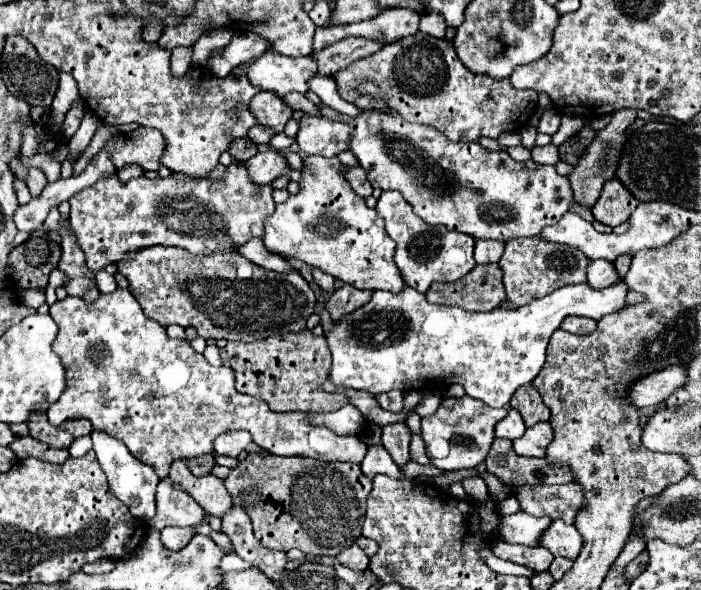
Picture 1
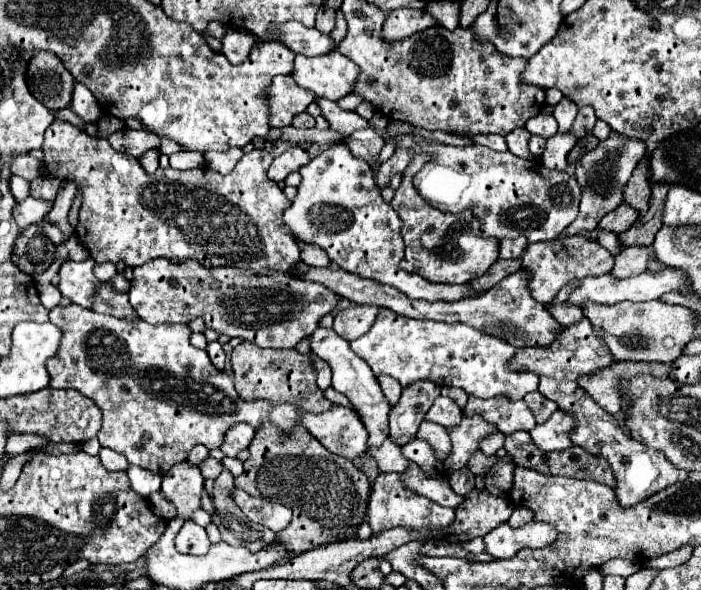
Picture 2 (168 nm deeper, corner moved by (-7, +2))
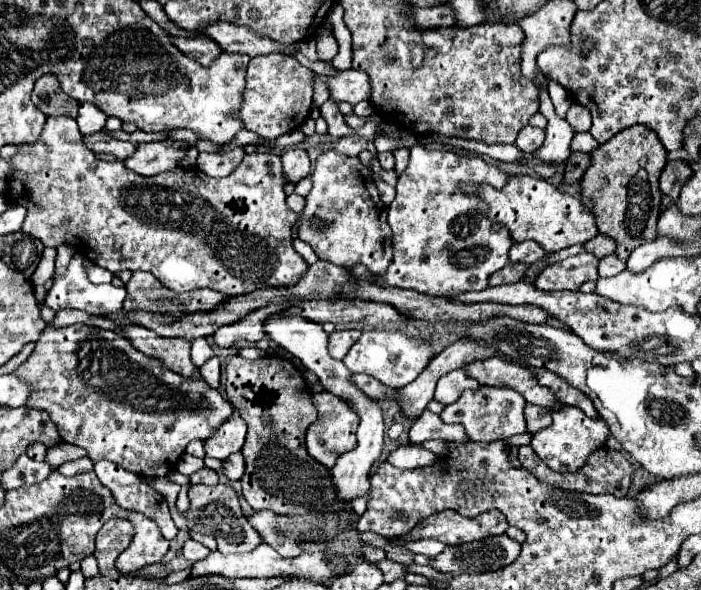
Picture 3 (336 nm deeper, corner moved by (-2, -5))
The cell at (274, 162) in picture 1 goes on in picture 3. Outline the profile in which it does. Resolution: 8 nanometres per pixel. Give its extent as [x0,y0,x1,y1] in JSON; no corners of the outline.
[282,148,310,184]

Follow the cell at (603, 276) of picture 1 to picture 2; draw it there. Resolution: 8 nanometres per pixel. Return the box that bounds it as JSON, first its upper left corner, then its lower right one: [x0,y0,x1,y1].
[611,247,657,279]

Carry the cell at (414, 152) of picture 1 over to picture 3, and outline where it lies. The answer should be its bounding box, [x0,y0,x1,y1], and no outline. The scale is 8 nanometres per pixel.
[464,174,598,252]

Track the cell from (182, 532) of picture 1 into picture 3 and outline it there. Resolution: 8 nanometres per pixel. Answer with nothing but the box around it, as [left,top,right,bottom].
[180,538,210,562]

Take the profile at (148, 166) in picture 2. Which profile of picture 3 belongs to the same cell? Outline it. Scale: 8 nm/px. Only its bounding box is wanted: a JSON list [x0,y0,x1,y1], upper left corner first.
[124,142,186,176]

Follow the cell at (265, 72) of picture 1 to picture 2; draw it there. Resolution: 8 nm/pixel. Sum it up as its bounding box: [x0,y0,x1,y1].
[291,51,359,101]

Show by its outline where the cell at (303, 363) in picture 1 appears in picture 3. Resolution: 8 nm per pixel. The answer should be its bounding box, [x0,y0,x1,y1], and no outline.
[226,356,350,542]

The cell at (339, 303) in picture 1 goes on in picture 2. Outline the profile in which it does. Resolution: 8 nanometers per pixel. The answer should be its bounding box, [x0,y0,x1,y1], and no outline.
[333,305,379,341]

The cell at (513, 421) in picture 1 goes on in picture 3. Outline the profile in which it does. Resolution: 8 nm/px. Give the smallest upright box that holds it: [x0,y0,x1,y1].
[440,388,526,442]

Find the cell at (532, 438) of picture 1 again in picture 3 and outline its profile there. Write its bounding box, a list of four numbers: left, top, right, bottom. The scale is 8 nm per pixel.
[530,406,608,472]

